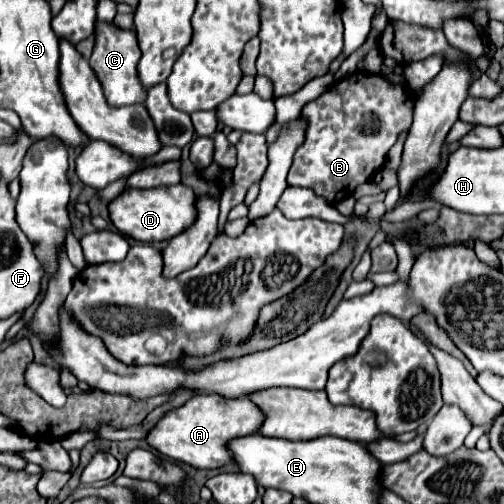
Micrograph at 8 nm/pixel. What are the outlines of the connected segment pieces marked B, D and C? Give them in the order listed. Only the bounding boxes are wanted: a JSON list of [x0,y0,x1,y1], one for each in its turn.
[[287,74,415,204],[109,184,197,242],[91,20,143,106]]

